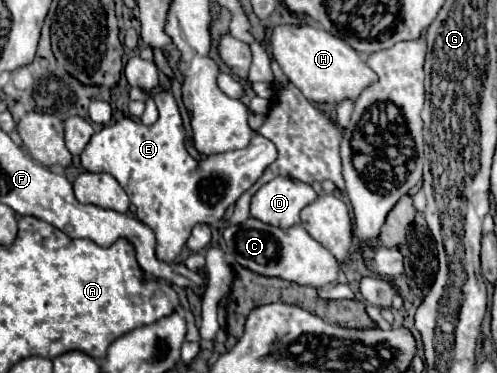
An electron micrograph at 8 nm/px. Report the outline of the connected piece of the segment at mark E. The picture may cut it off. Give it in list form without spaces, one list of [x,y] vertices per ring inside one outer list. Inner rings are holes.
[[[162,91],[162,93],[154,95],[154,101],[156,101],[156,107],[160,111],[160,117],[154,125],[146,127],[140,121],[134,121],[130,117],[122,117],[120,121],[104,127],[102,131],[92,135],[90,143],[86,145],[86,149],[80,155],[80,163],[86,171],[110,173],[122,185],[122,189],[130,197],[130,203],[136,207],[136,217],[156,233],[156,241],[158,241],[156,255],[162,261],[172,263],[176,259],[176,255],[180,253],[180,249],[186,245],[186,239],[190,237],[190,231],[196,223],[208,223],[210,225],[210,223],[222,219],[226,209],[246,189],[250,189],[260,179],[264,169],[276,159],[276,147],[266,137],[260,137],[256,133],[256,137],[250,141],[250,145],[246,149],[218,153],[218,155],[202,157],[198,161],[198,159],[190,157],[190,153],[186,151],[182,118],[172,93]]]

